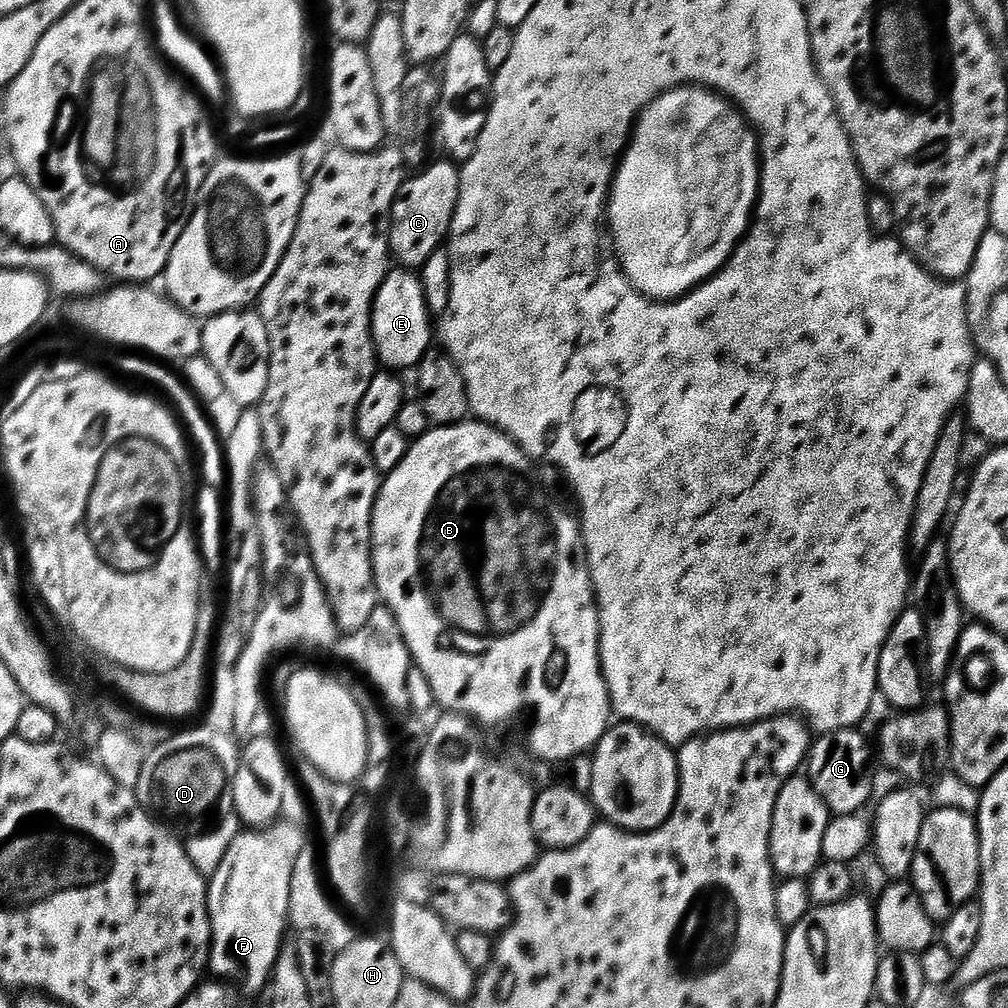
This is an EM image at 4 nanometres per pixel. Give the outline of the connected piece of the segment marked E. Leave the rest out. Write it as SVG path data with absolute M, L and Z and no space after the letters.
M412 270L389 271L388 276L382 282L382 286L376 292L376 300L372 304L372 343L379 363L388 370L400 370L396 368L415 369L433 347L432 336L434 340L434 316L428 310L426 294L419 275Z

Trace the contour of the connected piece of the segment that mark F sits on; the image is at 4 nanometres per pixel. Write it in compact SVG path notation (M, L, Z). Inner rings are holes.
M285 818L277 819L275 823L269 824L267 827L257 827L255 830L244 830L237 834L231 846L221 856L221 865L214 869L208 880L208 913L210 914L210 922L212 923L212 954L210 957L210 972L213 972L213 977L219 978L224 982L231 982L238 986L239 991L245 997L256 996L260 991L269 987L270 981L273 977L273 972L276 966L276 960L282 949L284 940L284 927L289 927L288 907L290 906L290 886L291 875L294 874L295 862L298 861L298 856L301 854L306 839L304 839L304 832L300 829L301 825L294 820L287 820Z

